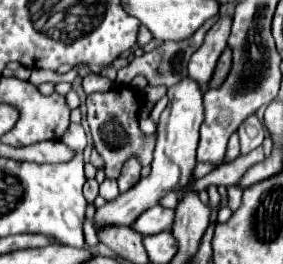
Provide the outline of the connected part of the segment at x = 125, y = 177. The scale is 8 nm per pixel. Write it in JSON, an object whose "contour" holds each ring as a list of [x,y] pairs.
{"contour":[[[132,155],[132,157],[124,163],[124,167],[122,167],[122,171],[120,171],[120,177],[118,177],[120,193],[128,191],[130,187],[134,187],[134,185],[138,183],[138,179],[140,179],[140,169],[142,169],[142,165],[140,165],[140,161],[138,161],[136,155]]]}

